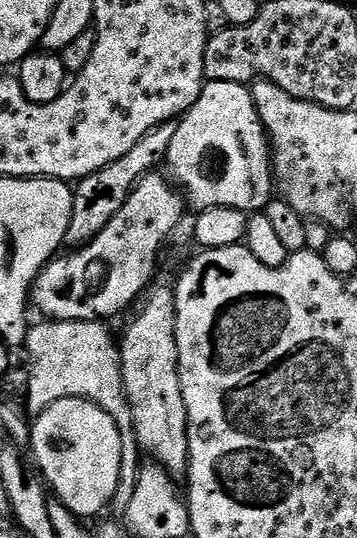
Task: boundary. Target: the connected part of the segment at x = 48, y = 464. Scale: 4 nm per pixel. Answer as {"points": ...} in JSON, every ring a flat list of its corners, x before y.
{"points":[[62,397,34,418,30,449,50,492,76,517,95,517,110,506,121,475,121,435,104,409,85,397]]}

